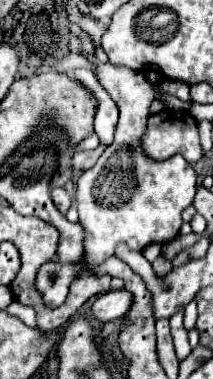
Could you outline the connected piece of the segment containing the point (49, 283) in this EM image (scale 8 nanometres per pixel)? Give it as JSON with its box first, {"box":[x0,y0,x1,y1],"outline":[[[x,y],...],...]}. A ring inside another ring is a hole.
{"box":[37,261,81,307],"outline":[[[59,261],[45,263],[37,273],[37,289],[43,293],[43,301],[51,307],[59,307],[67,299],[67,289],[77,275],[81,275],[79,265],[63,265]]]}

